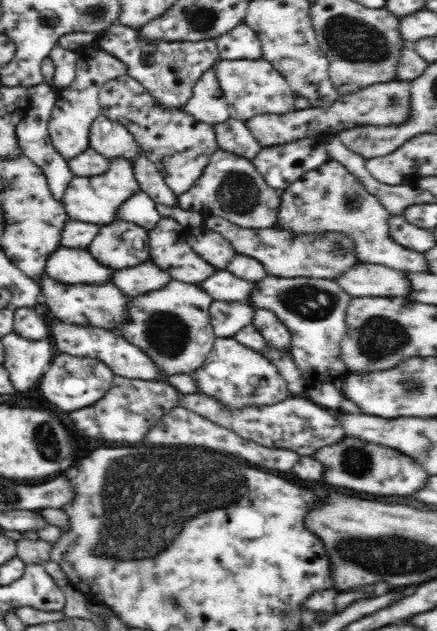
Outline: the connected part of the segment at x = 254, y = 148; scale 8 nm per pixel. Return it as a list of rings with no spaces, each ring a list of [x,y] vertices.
[[[229,118],[213,126],[219,149],[246,159],[254,159],[263,149],[242,120]]]

